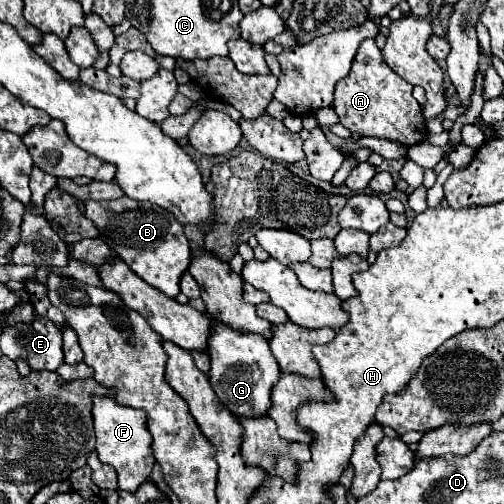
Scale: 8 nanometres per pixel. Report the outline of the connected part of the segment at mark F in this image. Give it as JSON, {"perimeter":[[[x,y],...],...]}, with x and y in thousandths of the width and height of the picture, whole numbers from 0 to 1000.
{"perimeter":[[[188,790],[185,837],[192,861],[196,913],[224,925],[236,940],[236,972],[272,972],[304,933],[304,869],[292,853],[292,817],[260,806],[236,806],[224,790]]]}

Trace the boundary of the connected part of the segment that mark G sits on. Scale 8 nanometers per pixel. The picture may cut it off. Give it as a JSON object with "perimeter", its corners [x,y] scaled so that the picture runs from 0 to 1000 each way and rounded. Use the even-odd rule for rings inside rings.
{"perimeter":[[[419,635],[419,659],[411,675],[411,702],[419,710],[415,754],[435,786],[435,794],[466,821],[466,825],[522,825],[530,821],[538,798],[534,782],[542,762],[554,754],[554,726],[534,694],[534,679],[526,667],[506,659],[478,659],[450,647],[438,635]]]}

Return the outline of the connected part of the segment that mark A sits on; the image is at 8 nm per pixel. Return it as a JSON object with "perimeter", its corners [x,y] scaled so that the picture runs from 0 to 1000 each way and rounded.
{"perimeter":[[[728,75],[716,83],[688,155],[669,163],[661,214],[673,226],[677,246],[688,250],[696,262],[712,262],[720,270],[768,274],[819,290],[843,278],[847,258],[835,210],[815,183],[819,171],[812,163],[800,163],[800,155],[792,155],[792,147],[784,147],[768,131],[768,123],[760,123],[756,99],[748,95],[744,79]]]}

